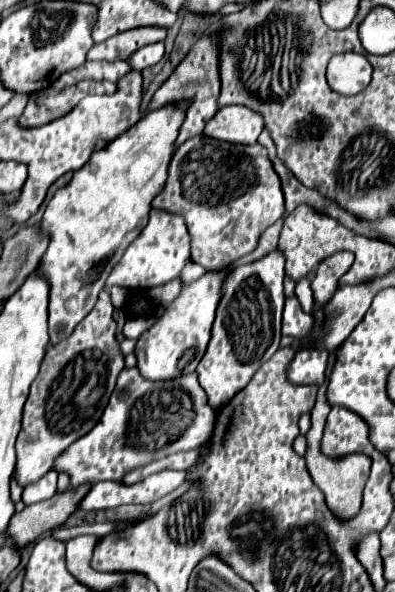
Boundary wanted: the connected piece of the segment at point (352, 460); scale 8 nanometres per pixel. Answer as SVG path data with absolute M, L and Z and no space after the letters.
M335 351L329 353L329 365L327 365L327 371L325 371L325 383L321 385L319 393L317 393L317 403L311 411L311 429L307 433L307 443L309 443L309 449L307 449L307 455L305 455L305 461L307 461L307 469L309 469L309 475L313 477L313 483L325 493L325 501L327 505L331 507L331 511L339 513L341 517L355 517L357 515L357 509L361 507L361 491L363 491L363 485L369 477L369 457L360 453L353 453L342 457L341 459L329 459L325 455L321 455L319 451L319 441L321 441L321 435L323 435L323 427L325 427L325 419L331 411L331 405L327 401L327 385L329 385L329 375L331 375L331 369L333 369L333 363L335 363Z

